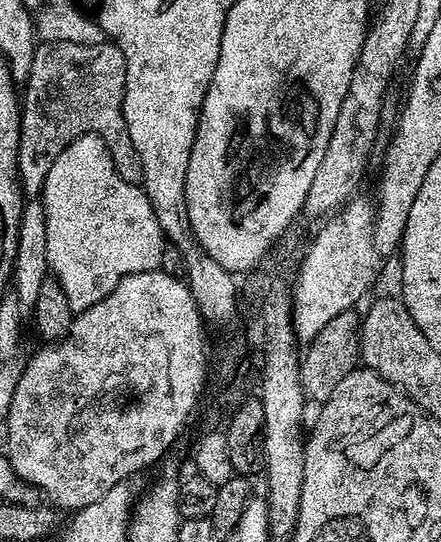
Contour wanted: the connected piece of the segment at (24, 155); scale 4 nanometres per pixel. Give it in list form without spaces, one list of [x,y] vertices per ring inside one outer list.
[[[44,42],[37,47],[30,74],[22,88],[20,109],[20,145],[16,174],[25,197],[36,198],[41,195],[49,162],[62,154],[62,150],[66,150],[66,146],[70,146],[70,142],[74,142],[79,136],[101,136],[110,150],[118,174],[122,174],[122,178],[126,178],[126,182],[131,184],[141,183],[142,162],[138,158],[138,150],[134,150],[134,142],[130,142],[130,130],[124,117],[125,82],[124,55],[111,42],[94,46],[78,46],[78,42]]]

